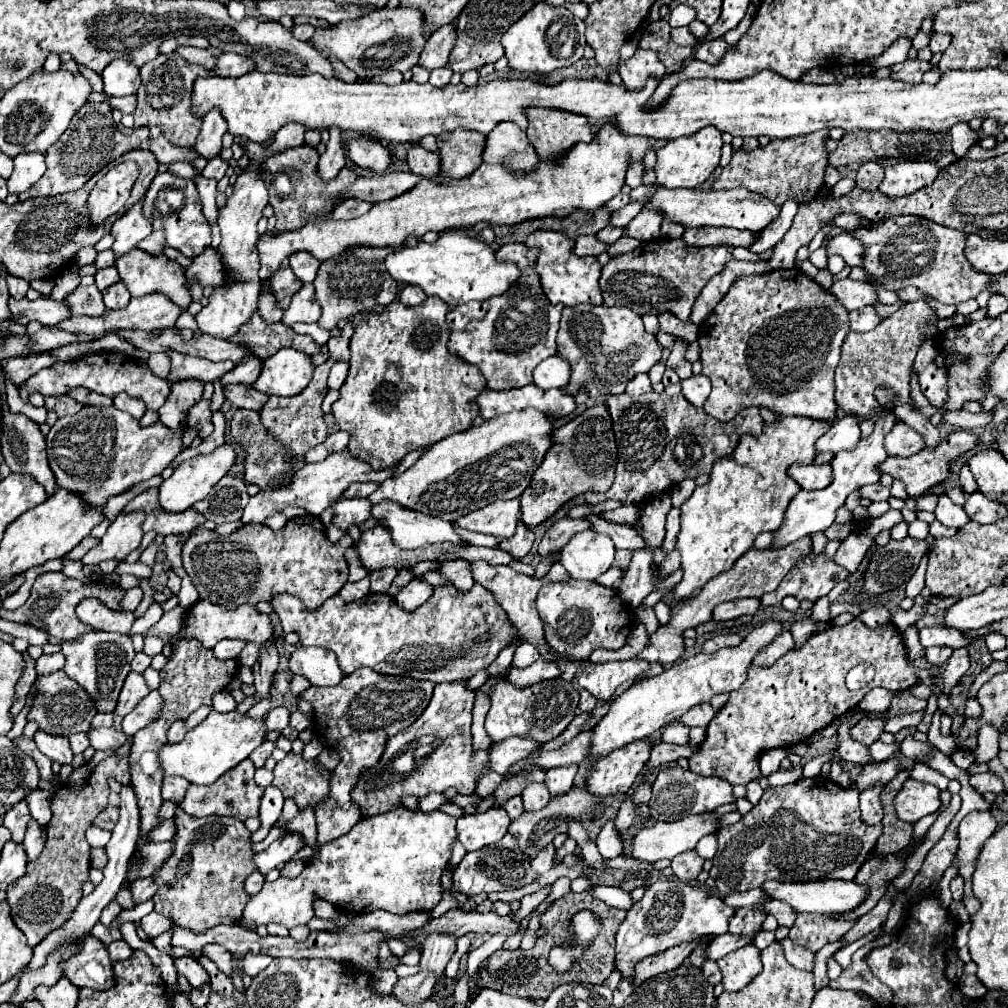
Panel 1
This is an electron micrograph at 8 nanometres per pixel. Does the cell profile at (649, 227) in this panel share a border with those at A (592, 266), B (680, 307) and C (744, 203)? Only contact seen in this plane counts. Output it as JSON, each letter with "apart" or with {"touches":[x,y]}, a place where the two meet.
{"A":"apart","B":{"touches":[651,240]},"C":{"touches":[656,208]}}

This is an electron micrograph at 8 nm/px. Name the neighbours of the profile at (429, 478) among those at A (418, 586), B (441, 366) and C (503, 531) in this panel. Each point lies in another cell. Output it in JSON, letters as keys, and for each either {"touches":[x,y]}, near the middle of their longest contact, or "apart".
{"A":"apart","B":{"touches":[450,434]},"C":{"touches":[486,505]}}

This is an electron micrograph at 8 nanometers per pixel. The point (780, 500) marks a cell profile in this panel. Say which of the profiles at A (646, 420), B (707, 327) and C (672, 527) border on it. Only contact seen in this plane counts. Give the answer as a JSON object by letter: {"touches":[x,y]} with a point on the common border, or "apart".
{"A":{"touches":[736,446]},"B":{"touches":[805,416]},"C":{"touches":[680,528]}}

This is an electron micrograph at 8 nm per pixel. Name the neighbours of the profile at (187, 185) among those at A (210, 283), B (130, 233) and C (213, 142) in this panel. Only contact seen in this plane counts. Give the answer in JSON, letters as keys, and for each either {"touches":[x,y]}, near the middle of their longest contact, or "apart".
{"A":{"touches":[202,252]},"B":{"touches":[151,221]},"C":"apart"}

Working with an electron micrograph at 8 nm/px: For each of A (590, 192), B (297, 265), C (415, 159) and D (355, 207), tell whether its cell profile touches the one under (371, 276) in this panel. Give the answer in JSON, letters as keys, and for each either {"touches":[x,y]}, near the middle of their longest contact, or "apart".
{"A":{"touches":[361,245]},"B":{"touches":[317,271]},"C":"apart","D":"apart"}

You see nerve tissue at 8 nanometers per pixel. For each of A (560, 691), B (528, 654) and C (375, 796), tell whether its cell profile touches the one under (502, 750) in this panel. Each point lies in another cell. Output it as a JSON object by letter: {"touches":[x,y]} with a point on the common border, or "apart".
{"A":{"touches":[519,736]},"B":"apart","C":{"touches":[488,758]}}

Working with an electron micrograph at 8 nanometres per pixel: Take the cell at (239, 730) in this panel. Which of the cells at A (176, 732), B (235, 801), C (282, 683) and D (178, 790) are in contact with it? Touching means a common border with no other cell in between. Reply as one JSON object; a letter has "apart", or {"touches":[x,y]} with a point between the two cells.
{"A":{"touches":[178,742]},"B":{"touches":[219,776]},"C":"apart","D":{"touches":[178,776]}}

